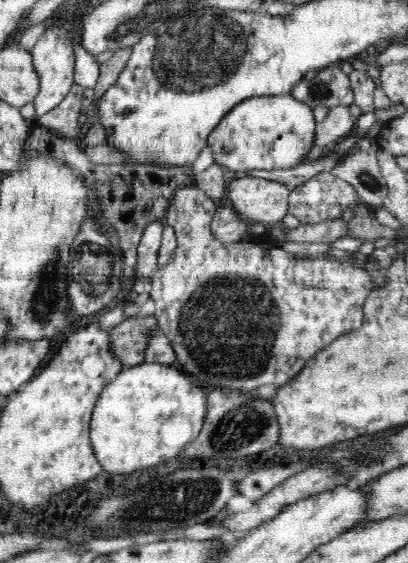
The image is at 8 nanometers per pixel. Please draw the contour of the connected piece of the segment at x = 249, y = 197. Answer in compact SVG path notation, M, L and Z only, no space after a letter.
M256 177L233 179L228 185L231 205L243 219L269 226L288 214L291 191L278 181Z

